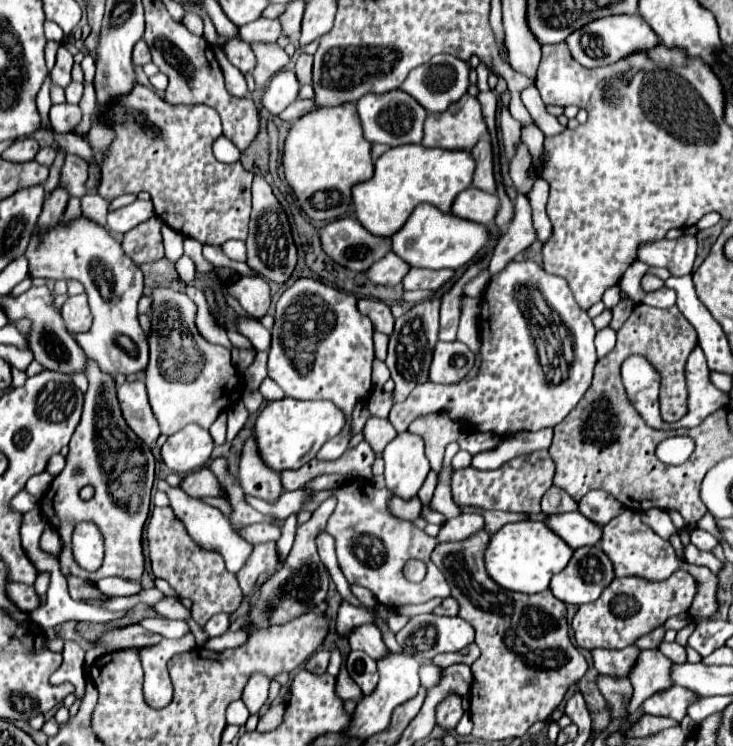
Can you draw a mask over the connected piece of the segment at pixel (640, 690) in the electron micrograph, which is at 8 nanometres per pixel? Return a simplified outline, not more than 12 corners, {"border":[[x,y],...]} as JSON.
{"border":[[658,649],[642,651],[630,675],[628,707],[635,712],[654,693],[674,685],[672,661]]}

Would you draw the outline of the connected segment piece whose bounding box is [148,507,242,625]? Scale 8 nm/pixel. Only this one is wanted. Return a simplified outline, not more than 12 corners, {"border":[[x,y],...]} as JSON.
{"border":[[154,507],[154,575],[192,599],[198,625],[234,613],[242,591],[218,553],[190,539],[172,507]]}

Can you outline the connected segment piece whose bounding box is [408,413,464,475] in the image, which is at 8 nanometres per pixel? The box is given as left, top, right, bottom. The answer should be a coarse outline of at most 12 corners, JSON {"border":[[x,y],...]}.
{"border":[[444,413],[416,419],[410,433],[426,443],[436,475],[444,465],[444,447],[464,431]]}

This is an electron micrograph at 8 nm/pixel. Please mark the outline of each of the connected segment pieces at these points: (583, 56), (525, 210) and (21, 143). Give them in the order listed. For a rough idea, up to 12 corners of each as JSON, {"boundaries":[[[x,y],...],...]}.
{"boundaries":[[[608,15],[564,41],[584,67],[658,43],[638,15]],[[516,195],[514,217],[498,241],[490,267],[502,271],[532,241],[526,195]],[[22,137],[2,153],[12,163],[32,161],[40,145]]]}

